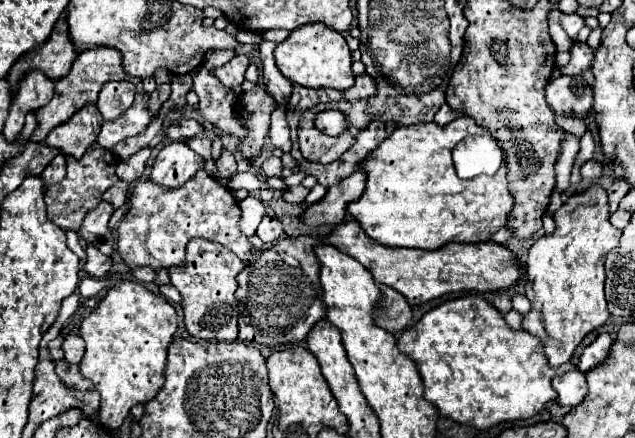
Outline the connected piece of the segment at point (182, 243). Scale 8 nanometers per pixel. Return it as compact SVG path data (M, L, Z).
M198 170L184 186L164 188L152 180L138 180L132 188L132 206L118 224L118 254L130 266L170 268L184 264L184 252L190 238L204 238L224 244L240 260L250 262L248 238L238 230L240 208L234 192L206 170Z

